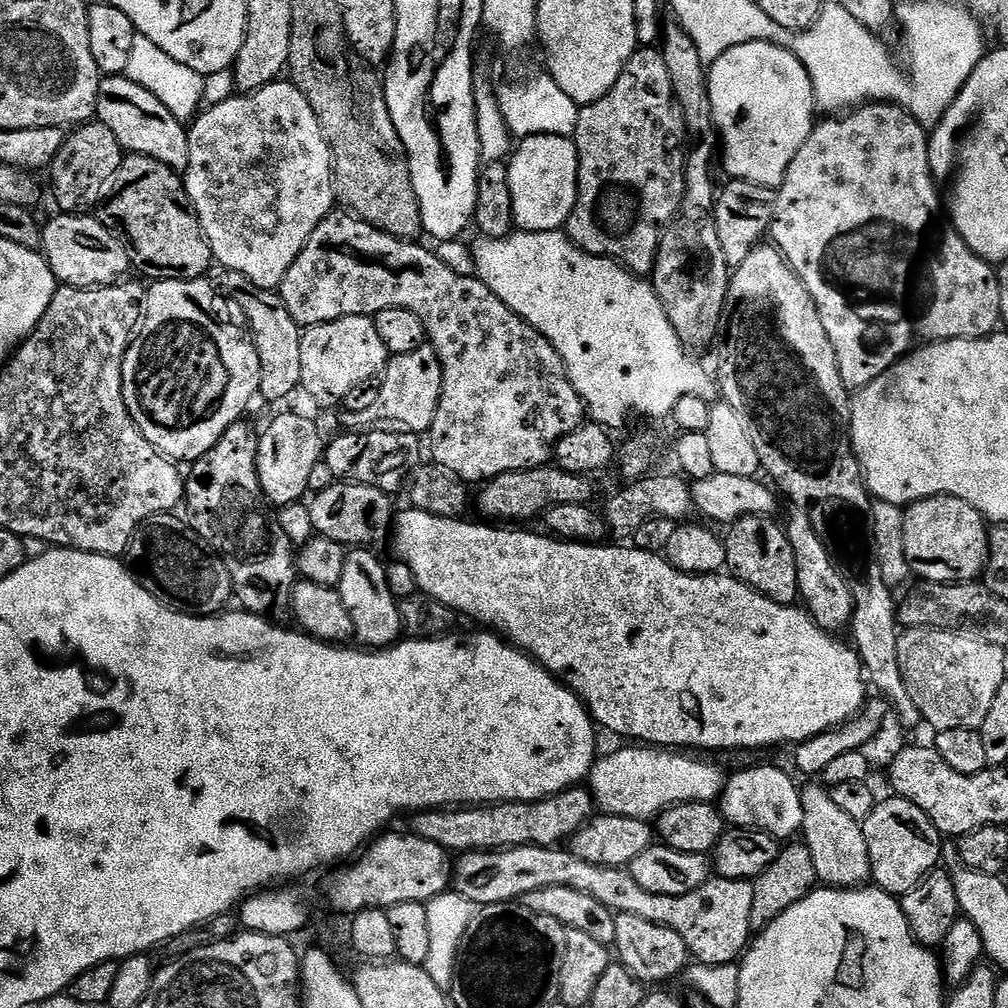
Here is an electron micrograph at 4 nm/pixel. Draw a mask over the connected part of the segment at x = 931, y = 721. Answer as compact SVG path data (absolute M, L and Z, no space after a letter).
M909 628L897 642L898 666L906 690L921 711L923 721L936 732L970 728L978 730L994 706L994 694L1006 682L1005 649L958 632Z

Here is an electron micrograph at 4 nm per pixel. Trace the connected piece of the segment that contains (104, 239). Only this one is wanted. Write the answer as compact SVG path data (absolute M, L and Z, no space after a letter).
M56 214L42 228L42 255L61 285L69 288L102 288L117 283L130 269L125 241L104 227L92 214Z

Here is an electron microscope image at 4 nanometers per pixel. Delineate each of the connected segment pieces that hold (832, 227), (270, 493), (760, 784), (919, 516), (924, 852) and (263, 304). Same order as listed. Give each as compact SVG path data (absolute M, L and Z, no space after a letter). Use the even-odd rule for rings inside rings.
M869 102L849 111L844 118L844 121L840 121L840 118L824 118L821 124L819 121L798 150L798 154L794 154L776 192L770 240L780 249L784 261L792 267L792 271L804 283L804 289L811 296L812 303L816 306L816 314L836 351L836 365L840 368L845 389L859 390L874 382L874 378L886 374L886 370L893 368L917 346L938 340L979 340L993 335L997 331L996 323L1001 323L1002 320L1000 278L997 269L992 269L995 267L989 261L973 252L971 246L950 223L946 212L944 217L944 212L940 209L940 192L932 181L934 169L930 159L930 136L924 125L919 124L905 108L899 108L895 102Z
M284 412L269 422L268 429L261 431L258 439L257 470L267 503L275 506L297 503L302 497L300 495L308 492L310 470L321 463L326 452L326 440L320 437L319 426L296 412Z
M753 766L737 771L737 776L727 777L724 791L722 793L722 811L724 819L729 825L735 826L740 830L763 830L769 832L777 838L792 836L801 831L804 827L804 811L800 801L801 789L796 788L796 784L780 768L760 768Z
M927 496L925 500L907 505L903 514L905 558L911 571L921 576L921 581L929 584L967 584L981 579L984 564L988 561L990 528L984 515L975 506L957 496Z
M881 799L863 821L864 837L870 850L871 879L885 892L903 898L915 890L925 876L939 865L936 863L940 860L942 837L930 822L928 815L918 810L918 806L914 806L908 800L891 799Z
M263 295L244 296L240 300L240 308L248 319L247 327L250 329L251 339L254 341L260 359L260 390L259 395L272 396L279 390L280 384L288 392L301 387L300 371L302 358L300 357L301 325L294 322L294 318L286 310L282 302L275 299L263 300ZM252 327L252 332L251 328Z

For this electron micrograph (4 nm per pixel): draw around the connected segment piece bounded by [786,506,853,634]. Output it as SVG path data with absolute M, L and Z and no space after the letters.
M792 507L796 508L788 512L786 531L798 568L799 599L805 600L803 603L815 620L817 628L823 628L829 634L836 634L839 628L847 629L852 619L853 601L849 581L844 581L843 574L836 569L836 564L828 554L827 546L824 545L825 537L814 527L811 515L803 507Z

